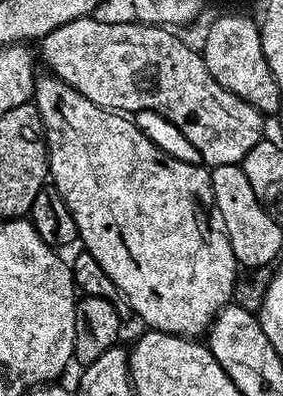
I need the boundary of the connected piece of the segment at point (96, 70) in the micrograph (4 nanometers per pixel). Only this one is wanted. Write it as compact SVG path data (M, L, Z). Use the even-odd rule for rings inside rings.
M82 16L74 19L72 22L63 23L56 30L50 31L40 41L41 56L44 62L50 67L48 68L59 80L65 81L69 86L73 86L83 97L88 98L94 105L101 106L103 109L109 109L120 114L135 114L131 112L156 112L163 120L168 120L189 143L195 147L195 152L200 161L204 165L216 168L217 166L225 166L226 164L240 163L245 154L249 154L249 150L253 150L253 146L257 146L257 142L264 139L263 120L264 113L260 112L249 102L245 102L237 94L233 94L225 86L221 86L217 82L217 78L213 78L213 74L209 74L209 66L205 66L202 51L190 48L181 37L173 34L172 29L158 24L146 24L140 20L130 20L131 22L105 22L97 19L97 16Z

